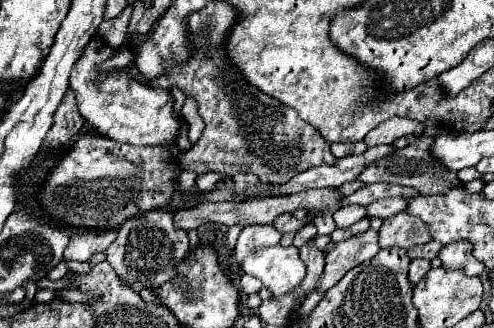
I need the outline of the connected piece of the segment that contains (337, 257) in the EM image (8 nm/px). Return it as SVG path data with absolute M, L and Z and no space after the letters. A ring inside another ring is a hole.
M368 228L366 232L352 236L344 242L338 242L336 248L332 252L328 252L326 256L326 268L318 280L318 288L320 290L330 290L332 286L336 286L342 276L352 270L354 266L370 260L376 252L380 250L378 246L378 232Z

